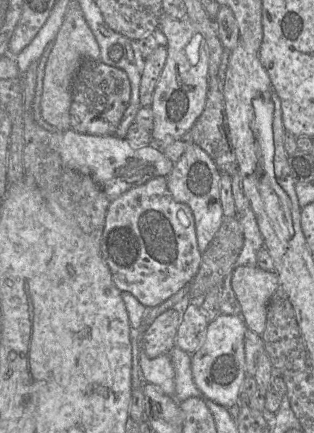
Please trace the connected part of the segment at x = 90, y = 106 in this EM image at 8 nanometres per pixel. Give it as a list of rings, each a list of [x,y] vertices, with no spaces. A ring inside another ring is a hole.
[[[84,60],[72,80],[71,129],[88,135],[114,135],[128,108],[130,98],[130,81],[123,70],[98,60]]]

